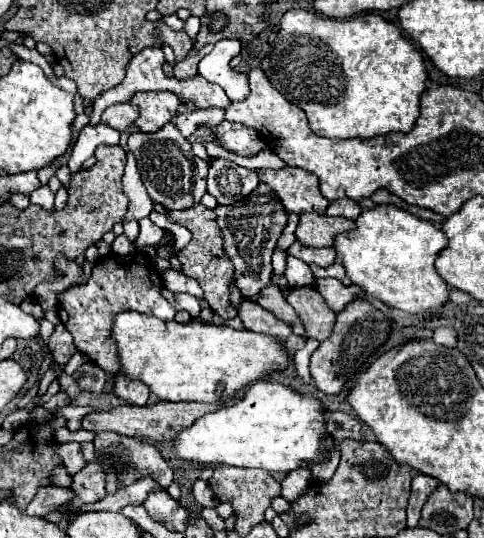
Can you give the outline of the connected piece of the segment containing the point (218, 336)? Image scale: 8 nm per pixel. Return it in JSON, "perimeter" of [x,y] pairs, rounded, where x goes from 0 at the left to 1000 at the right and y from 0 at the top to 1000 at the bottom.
{"perimeter":[[[260,576],[236,587],[231,628],[244,643],[248,695],[289,706],[310,721],[310,732],[331,743],[446,747],[442,725],[446,714],[459,710],[467,717],[463,751],[471,751],[496,725],[508,725],[517,710],[595,680],[591,647],[570,628],[517,613],[421,602],[413,595],[368,602],[360,595],[339,599],[322,587]]]}

